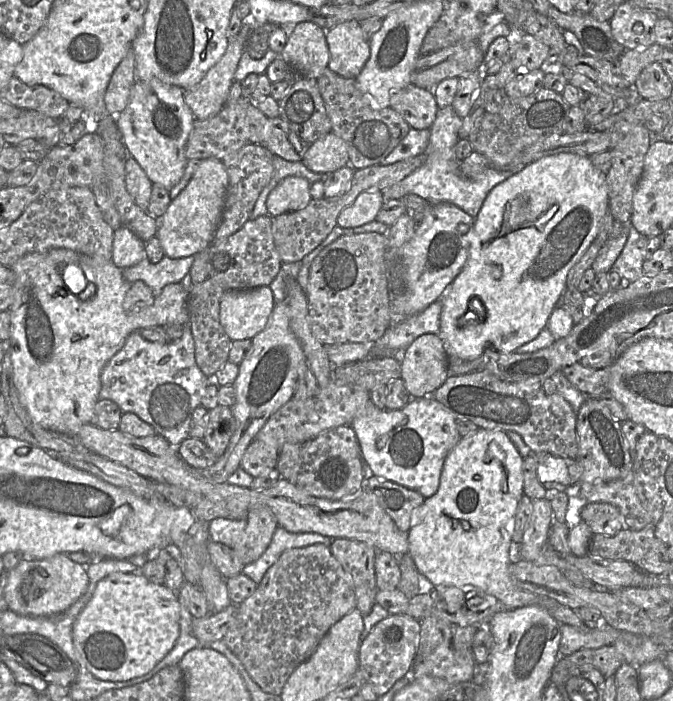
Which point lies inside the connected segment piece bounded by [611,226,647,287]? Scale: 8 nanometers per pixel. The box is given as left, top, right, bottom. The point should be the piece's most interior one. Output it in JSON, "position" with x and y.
{"position":[629,264]}

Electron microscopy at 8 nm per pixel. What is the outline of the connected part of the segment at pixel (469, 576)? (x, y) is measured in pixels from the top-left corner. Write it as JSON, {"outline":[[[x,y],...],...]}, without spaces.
{"outline":[[[479,428],[461,437],[447,454],[435,494],[425,498],[411,514],[408,535],[408,554],[412,557],[418,572],[433,587],[449,586],[468,592],[483,592],[494,596],[506,609],[536,605],[545,609],[560,625],[575,627],[583,625],[577,610],[559,603],[553,598],[539,596],[518,587],[510,573],[515,544],[512,533],[518,503],[524,494],[523,458],[505,431]]]}

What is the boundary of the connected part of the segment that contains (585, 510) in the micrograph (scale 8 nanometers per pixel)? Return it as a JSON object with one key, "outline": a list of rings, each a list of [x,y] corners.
{"outline":[[[588,502],[582,507],[580,515],[593,534],[614,536],[623,529],[619,510],[609,503]]]}

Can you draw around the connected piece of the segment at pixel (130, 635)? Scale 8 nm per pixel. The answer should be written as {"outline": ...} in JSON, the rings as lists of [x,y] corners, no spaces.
{"outline":[[[112,573],[98,582],[92,598],[73,625],[73,642],[78,665],[104,681],[121,682],[143,676],[174,647],[180,635],[180,618],[177,592],[166,585],[152,583],[143,574]]]}

